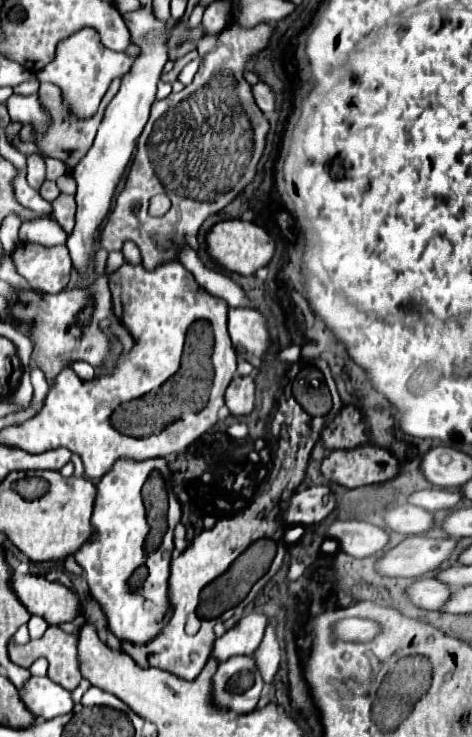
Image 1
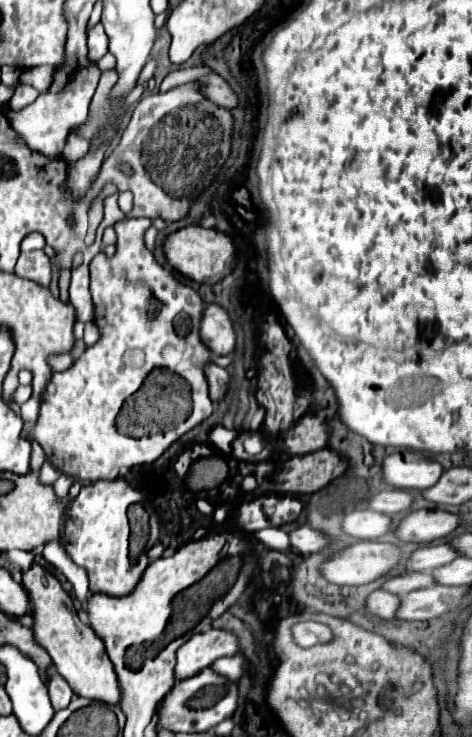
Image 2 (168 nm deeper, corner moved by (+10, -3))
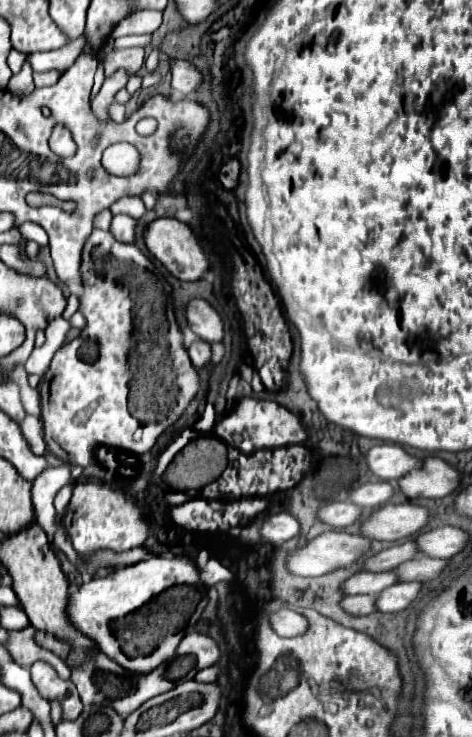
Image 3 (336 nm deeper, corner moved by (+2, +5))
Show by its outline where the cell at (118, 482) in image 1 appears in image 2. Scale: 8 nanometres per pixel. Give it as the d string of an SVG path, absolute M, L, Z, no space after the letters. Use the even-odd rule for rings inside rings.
M123 479L115 481L95 481L83 485L79 495L69 503L67 523L61 533L61 543L67 555L83 567L89 575L89 591L103 591L109 595L127 595L141 579L147 563L129 559L129 519L127 507L139 503L143 495L129 487Z

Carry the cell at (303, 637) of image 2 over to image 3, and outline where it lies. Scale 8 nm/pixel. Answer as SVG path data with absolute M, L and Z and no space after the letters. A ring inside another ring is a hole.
M281 609L281 611L273 613L271 623L273 623L273 629L281 637L297 637L309 629L309 621L291 609Z

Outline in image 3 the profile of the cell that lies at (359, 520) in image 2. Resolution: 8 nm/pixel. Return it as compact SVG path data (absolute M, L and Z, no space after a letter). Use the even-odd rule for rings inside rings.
M329 503L319 511L319 519L333 527L349 527L363 519L363 509L355 503Z

